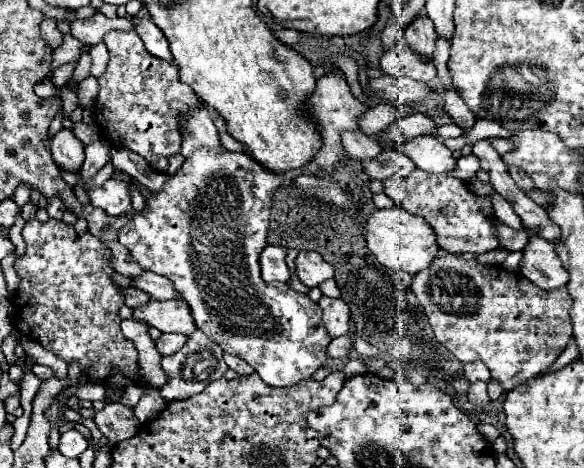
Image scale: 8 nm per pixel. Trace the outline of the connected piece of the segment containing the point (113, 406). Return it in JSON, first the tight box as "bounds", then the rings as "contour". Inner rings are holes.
{"bounds":[94,402,140,446],"contour":[[[120,402],[104,404],[104,408],[96,412],[94,422],[112,446],[136,436],[136,430],[140,426],[138,418],[134,416],[134,410],[120,404]]]}

